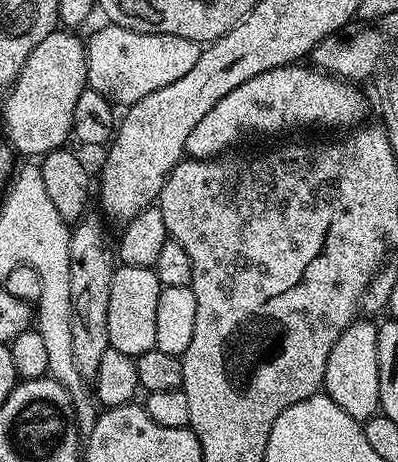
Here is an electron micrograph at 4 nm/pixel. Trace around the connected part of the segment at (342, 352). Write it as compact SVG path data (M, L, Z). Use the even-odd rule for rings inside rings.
M358 318L334 342L330 358L326 358L323 395L329 396L350 418L358 422L370 419L380 412L380 387L378 386L378 334L371 319Z

